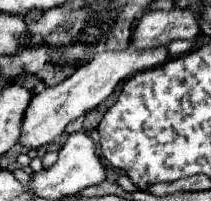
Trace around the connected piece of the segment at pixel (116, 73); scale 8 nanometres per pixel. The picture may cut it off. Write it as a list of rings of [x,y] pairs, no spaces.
[[[128,46],[126,50],[120,50],[120,52],[94,54],[94,58],[88,64],[80,66],[68,80],[64,80],[58,86],[46,88],[42,94],[38,94],[30,100],[28,108],[24,110],[18,144],[24,148],[40,148],[40,146],[54,142],[64,132],[68,122],[76,120],[78,116],[86,114],[90,108],[98,106],[102,100],[106,100],[114,92],[114,88],[118,86],[120,80],[124,80],[140,70],[164,64],[166,58],[168,58],[168,52],[164,46],[150,48],[144,52],[136,52],[132,46]]]

